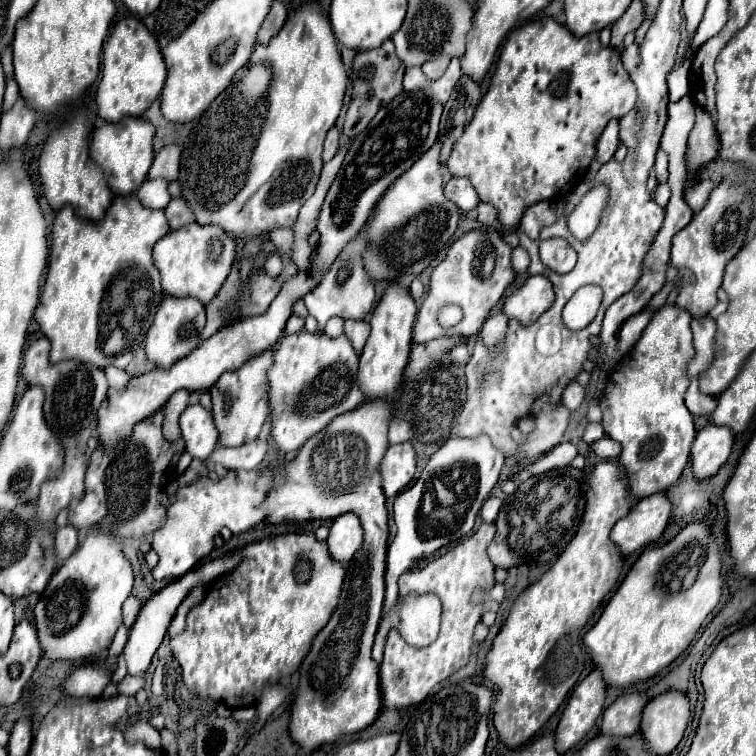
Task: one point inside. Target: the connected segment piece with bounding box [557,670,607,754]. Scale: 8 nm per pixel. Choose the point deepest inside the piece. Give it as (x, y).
(585, 705)

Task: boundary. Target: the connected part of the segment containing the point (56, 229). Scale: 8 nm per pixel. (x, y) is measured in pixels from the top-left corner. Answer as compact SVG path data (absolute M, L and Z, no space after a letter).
M135 196L115 198L105 218L99 222L83 220L75 216L71 208L61 208L53 222L47 280L35 310L35 320L51 342L53 364L61 360L79 360L97 368L111 364L111 358L103 354L97 342L99 304L103 290L121 268L135 264L147 272L149 288L153 288L153 292L149 292L149 304L155 306L163 292L159 286L159 270L151 258L151 248L167 232L169 224L163 210L145 208Z

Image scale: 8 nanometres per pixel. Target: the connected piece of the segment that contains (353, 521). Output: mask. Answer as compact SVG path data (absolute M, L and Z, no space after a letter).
M355 514L339 516L329 532L329 554L339 562L349 562L363 544L363 528Z

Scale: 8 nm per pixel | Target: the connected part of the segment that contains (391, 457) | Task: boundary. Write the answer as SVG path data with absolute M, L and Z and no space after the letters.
M411 442L391 444L381 462L385 496L387 498L397 496L413 480L413 474L415 474L415 452Z

